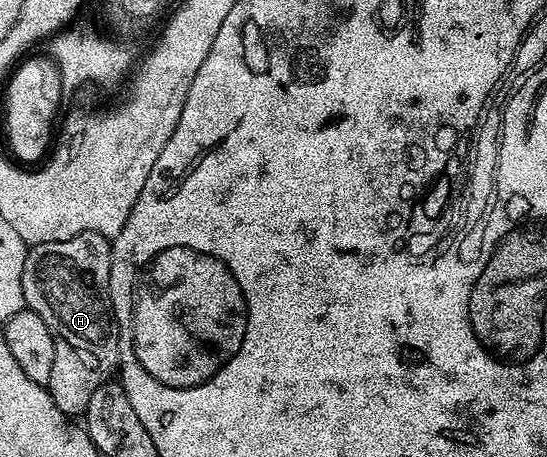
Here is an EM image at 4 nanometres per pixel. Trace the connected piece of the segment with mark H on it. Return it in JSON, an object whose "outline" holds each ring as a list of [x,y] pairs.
{"outline":[[[79,233],[68,241],[55,241],[54,243],[38,243],[31,246],[26,255],[26,267],[22,267],[22,291],[24,292],[24,304],[33,309],[38,315],[42,315],[42,323],[50,327],[50,335],[54,335],[54,368],[50,370],[50,379],[46,386],[48,394],[54,399],[58,411],[62,411],[69,419],[79,418],[88,410],[90,395],[102,387],[102,383],[109,380],[117,372],[120,363],[120,329],[116,325],[116,316],[112,314],[112,300],[108,294],[110,287],[110,263],[112,262],[112,242],[109,238],[97,233]]]}

